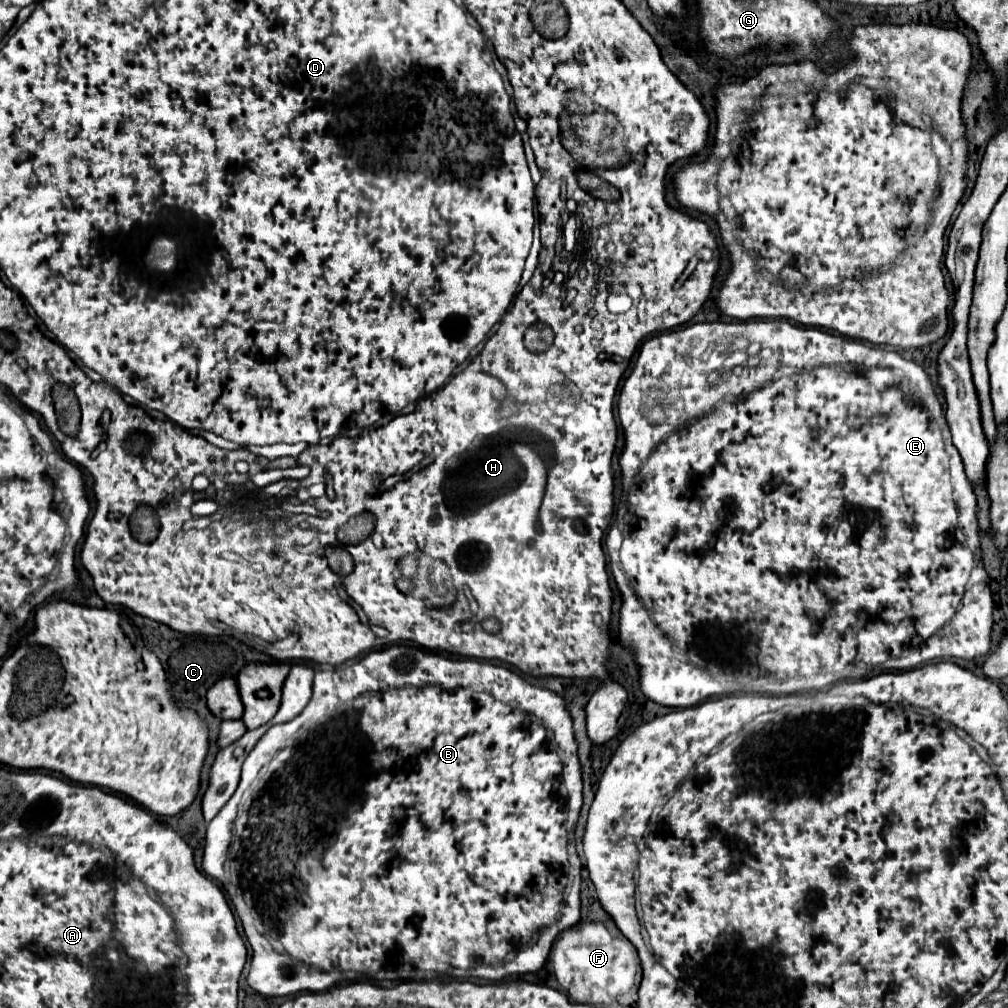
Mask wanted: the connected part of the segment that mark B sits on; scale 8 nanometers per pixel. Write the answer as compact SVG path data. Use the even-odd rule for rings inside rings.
M391 645L379 651L371 651L369 655L349 665L317 671L313 679L313 695L303 713L289 723L273 725L263 735L263 739L257 741L257 745L245 757L241 781L235 795L207 825L203 855L205 873L223 885L227 897L233 901L235 911L243 921L247 941L253 947L247 981L257 993L265 997L283 997L297 991L325 991L333 985L331 977L319 975L333 971L379 973L387 969L387 979L439 979L447 977L447 971L455 967L473 969L467 973L467 977L503 981L517 973L541 969L559 931L579 923L581 869L575 869L569 863L567 887L563 885L563 875L567 869L565 807L567 827L575 827L579 809L583 805L583 781L581 765L577 759L577 743L571 729L571 715L559 695L535 687L519 673L493 663L477 659L451 659L443 653L431 653L411 645ZM233 831L237 831L237 835L249 837L239 841L235 857L229 859Z

